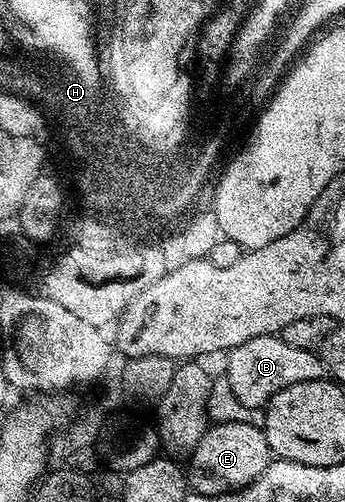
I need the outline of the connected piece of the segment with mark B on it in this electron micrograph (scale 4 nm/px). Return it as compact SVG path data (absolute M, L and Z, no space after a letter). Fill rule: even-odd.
M274 334L254 336L246 344L238 344L227 351L228 363L224 366L223 381L228 383L230 392L248 408L263 408L282 388L290 384L302 384L306 380L324 378L326 371L324 361L315 350L290 348L286 340Z

